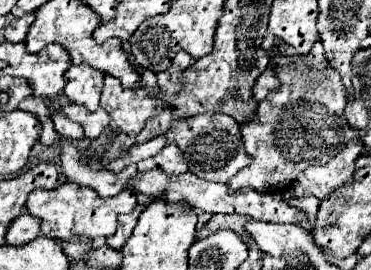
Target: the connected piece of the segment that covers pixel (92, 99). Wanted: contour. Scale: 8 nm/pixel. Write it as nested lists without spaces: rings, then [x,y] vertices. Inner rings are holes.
[[[71,64],[65,72],[65,78],[67,86],[63,92],[71,102],[83,104],[89,110],[99,106],[99,96],[103,88],[103,74],[99,70],[89,68],[87,64]]]

